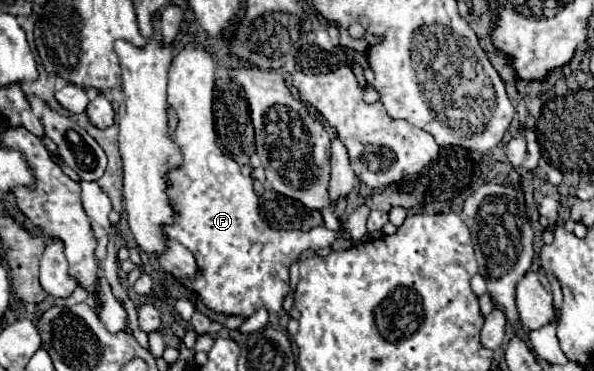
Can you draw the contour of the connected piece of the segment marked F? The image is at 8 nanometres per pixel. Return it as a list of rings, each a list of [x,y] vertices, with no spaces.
[[[185,46],[169,68],[167,102],[177,112],[179,124],[173,132],[175,144],[181,148],[183,162],[165,174],[167,198],[175,212],[173,224],[165,224],[161,230],[167,238],[187,246],[197,260],[197,274],[179,280],[185,288],[195,292],[199,300],[217,314],[249,318],[255,310],[267,308],[269,314],[277,314],[289,292],[289,266],[307,248],[329,248],[339,236],[323,226],[309,232],[303,230],[273,230],[259,214],[259,196],[253,190],[253,178],[243,176],[239,164],[225,156],[215,140],[213,126],[213,86],[215,86],[215,62],[203,46]]]

